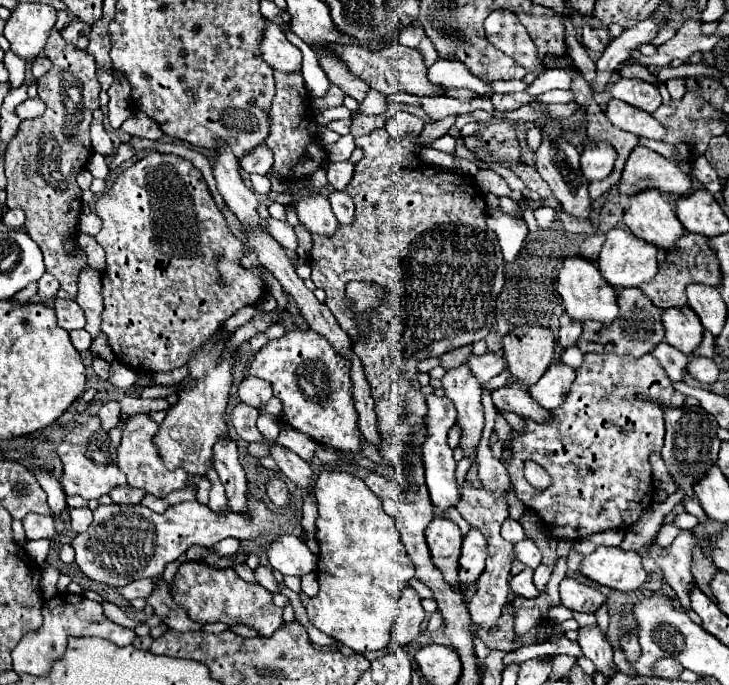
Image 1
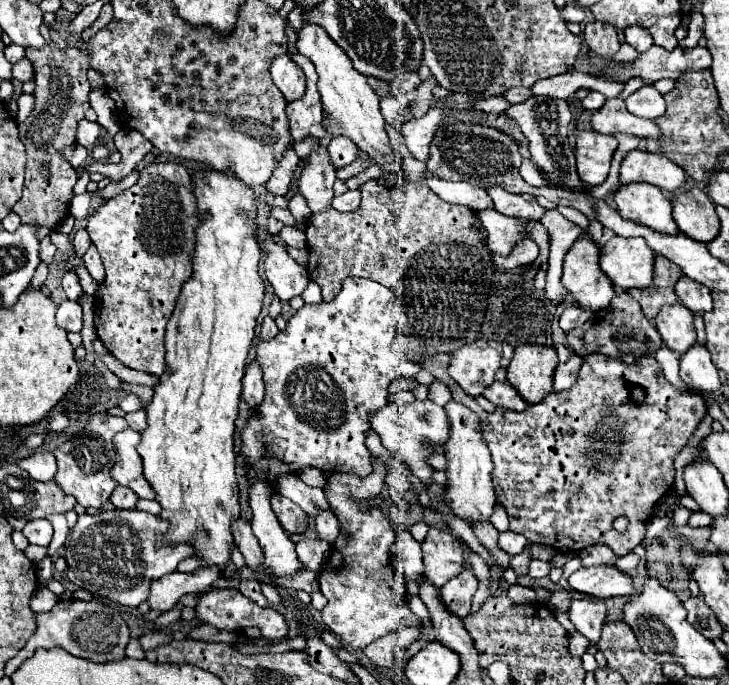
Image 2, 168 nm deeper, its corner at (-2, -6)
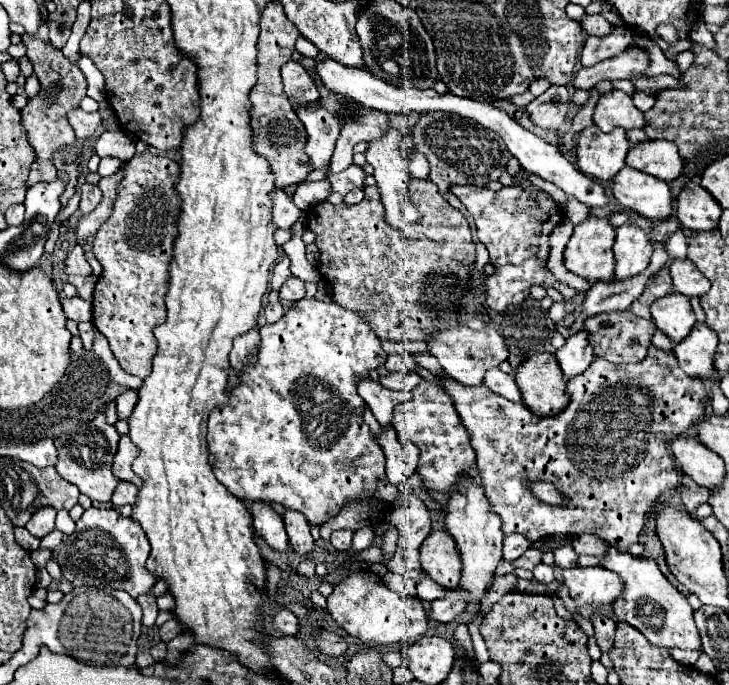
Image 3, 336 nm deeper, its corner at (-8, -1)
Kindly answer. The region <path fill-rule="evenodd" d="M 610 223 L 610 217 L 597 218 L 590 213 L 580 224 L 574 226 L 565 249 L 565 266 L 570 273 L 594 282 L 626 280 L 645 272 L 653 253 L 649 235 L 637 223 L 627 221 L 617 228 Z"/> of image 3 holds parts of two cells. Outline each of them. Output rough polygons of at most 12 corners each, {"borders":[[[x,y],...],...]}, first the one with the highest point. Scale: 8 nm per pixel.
{"borders":[[[589,214],[565,249],[570,273],[614,280],[616,228]],[[637,223],[616,228],[614,278],[645,272],[653,253]]]}

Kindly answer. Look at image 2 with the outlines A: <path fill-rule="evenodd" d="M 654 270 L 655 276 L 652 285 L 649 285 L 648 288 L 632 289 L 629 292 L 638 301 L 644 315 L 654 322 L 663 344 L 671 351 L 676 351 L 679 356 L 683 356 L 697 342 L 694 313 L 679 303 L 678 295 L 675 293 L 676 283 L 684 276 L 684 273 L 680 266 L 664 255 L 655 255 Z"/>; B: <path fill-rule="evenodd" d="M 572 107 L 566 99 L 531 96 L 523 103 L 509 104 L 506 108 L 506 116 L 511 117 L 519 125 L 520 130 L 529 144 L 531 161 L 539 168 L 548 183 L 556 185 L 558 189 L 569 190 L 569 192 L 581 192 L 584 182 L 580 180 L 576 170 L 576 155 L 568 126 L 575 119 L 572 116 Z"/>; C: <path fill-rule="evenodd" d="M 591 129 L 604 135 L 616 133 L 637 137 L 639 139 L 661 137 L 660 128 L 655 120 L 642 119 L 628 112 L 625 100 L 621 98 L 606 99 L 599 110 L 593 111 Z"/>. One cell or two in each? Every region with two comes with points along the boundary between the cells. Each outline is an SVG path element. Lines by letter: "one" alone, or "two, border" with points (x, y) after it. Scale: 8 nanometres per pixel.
A: two, border (678, 303), (665, 304), (653, 320)
B: one
C: one

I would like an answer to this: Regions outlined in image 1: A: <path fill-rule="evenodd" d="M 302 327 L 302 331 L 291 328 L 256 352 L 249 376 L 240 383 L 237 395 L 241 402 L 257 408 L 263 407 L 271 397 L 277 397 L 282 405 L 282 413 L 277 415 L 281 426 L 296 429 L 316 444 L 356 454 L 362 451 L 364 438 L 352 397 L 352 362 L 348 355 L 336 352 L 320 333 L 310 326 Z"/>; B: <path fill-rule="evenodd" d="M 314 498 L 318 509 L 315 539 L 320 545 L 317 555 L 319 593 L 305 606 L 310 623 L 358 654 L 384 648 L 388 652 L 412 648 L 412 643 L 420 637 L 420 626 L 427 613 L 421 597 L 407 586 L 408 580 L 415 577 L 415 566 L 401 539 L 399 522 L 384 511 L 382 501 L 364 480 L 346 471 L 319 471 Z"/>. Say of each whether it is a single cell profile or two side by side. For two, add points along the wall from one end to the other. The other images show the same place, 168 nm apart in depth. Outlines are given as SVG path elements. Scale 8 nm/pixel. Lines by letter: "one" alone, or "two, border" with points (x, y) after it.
A: two, border (249, 375), (252, 374), (266, 380), (272, 387), (273, 395)
B: two, border (407, 586), (401, 590), (399, 596), (398, 614), (391, 626), (387, 647)

